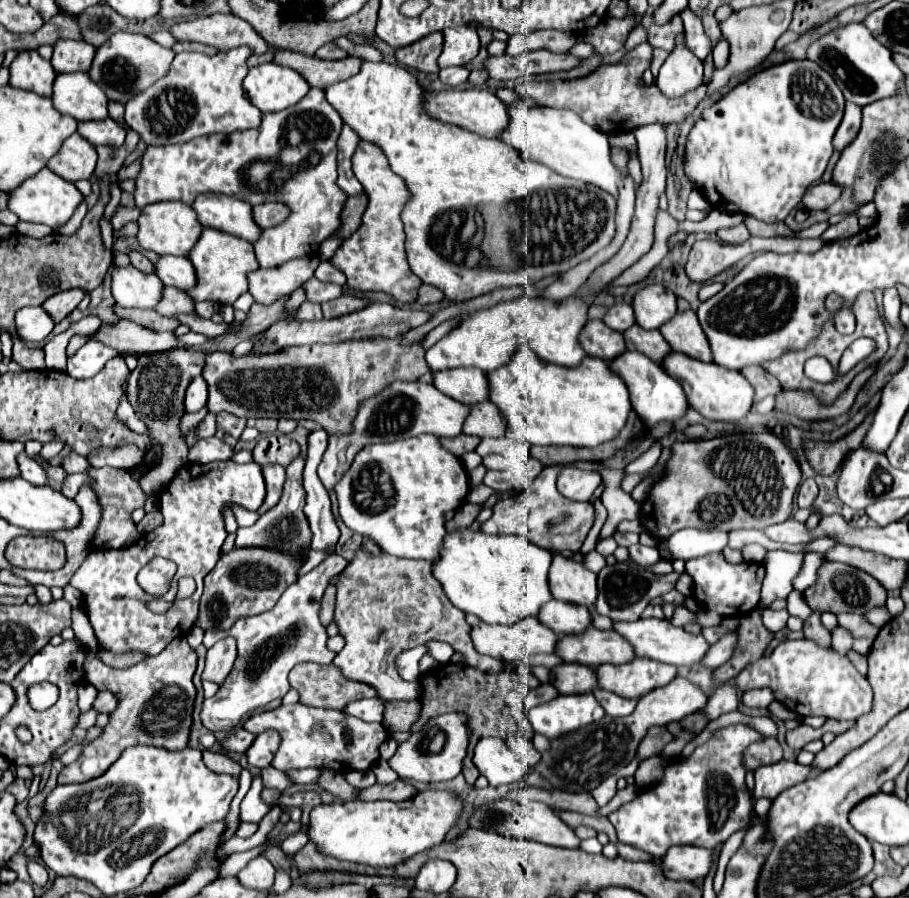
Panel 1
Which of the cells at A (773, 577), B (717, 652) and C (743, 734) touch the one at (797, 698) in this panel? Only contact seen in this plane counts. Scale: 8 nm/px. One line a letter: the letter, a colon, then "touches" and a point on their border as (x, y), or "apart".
A: apart
B: apart
C: apart

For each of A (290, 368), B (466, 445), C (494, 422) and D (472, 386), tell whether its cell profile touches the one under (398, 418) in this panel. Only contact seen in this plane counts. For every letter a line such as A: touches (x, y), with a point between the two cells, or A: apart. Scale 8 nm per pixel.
A: touches (368, 398)
B: touches (452, 436)
C: touches (465, 419)
D: touches (449, 396)

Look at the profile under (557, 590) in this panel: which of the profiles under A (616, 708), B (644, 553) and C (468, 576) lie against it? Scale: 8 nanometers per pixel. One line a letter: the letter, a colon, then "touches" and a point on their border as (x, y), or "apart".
A: apart
B: apart
C: touches (547, 574)

